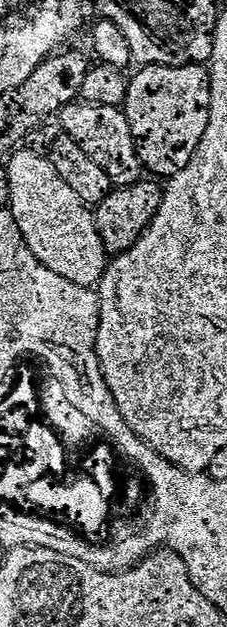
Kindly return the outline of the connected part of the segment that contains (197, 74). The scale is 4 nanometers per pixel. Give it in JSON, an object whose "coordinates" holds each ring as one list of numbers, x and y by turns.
{"coordinates":[[184,62,179,66,150,64,141,69,136,77,128,80,128,95,122,109,128,119,128,129,136,140,141,165,147,171,149,168,153,177,171,178,192,161,208,125,208,70,196,62]]}

